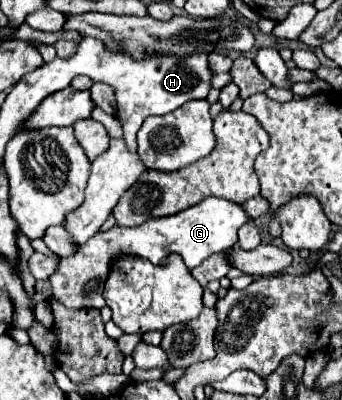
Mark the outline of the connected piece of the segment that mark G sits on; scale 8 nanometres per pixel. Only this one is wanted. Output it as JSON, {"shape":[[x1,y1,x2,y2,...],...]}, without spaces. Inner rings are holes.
{"shape":[[208,197,190,209,184,209,170,217,148,219,146,223,138,227,114,225,106,233,96,233,96,237,92,237,92,241,76,249,72,257,60,259,56,273,52,273,50,277,52,295,70,309,80,309,80,307,102,309,106,305,102,299,102,287,104,287,104,281,108,277,108,269,114,257,132,253,132,255,146,257,154,265,160,265,164,263,168,253,178,253,184,259,186,267,194,269,202,261,206,261,210,255,232,249,232,245,238,241,240,225,246,225,248,221,252,219,240,203,232,203,222,197],[88,283,94,283,90,291,86,289]]}

